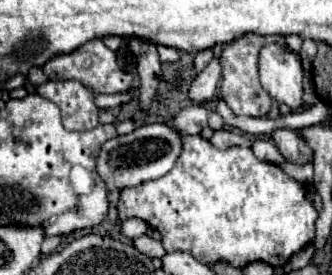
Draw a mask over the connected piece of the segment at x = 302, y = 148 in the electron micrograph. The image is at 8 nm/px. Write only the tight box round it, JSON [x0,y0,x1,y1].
[272,128,312,164]

